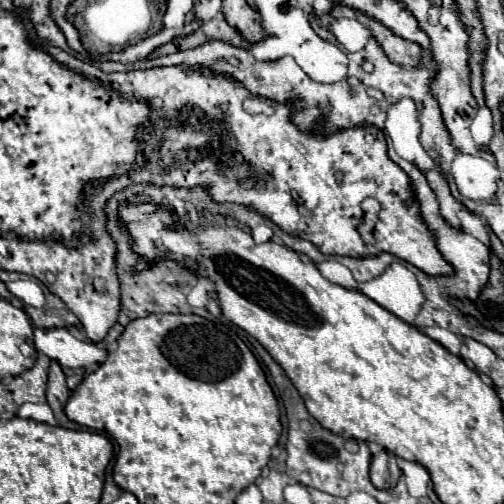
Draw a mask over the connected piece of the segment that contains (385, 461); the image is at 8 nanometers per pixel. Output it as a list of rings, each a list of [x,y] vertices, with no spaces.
[[[381,452],[371,460],[371,482],[375,488],[389,490],[397,484],[401,476],[401,468],[397,466],[397,458],[389,452]]]

